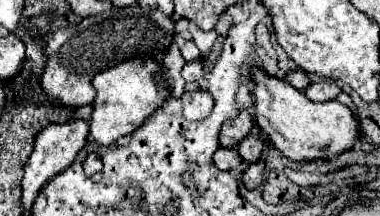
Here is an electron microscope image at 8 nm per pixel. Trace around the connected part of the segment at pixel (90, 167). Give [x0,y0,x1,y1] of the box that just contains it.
[83,152,103,176]

